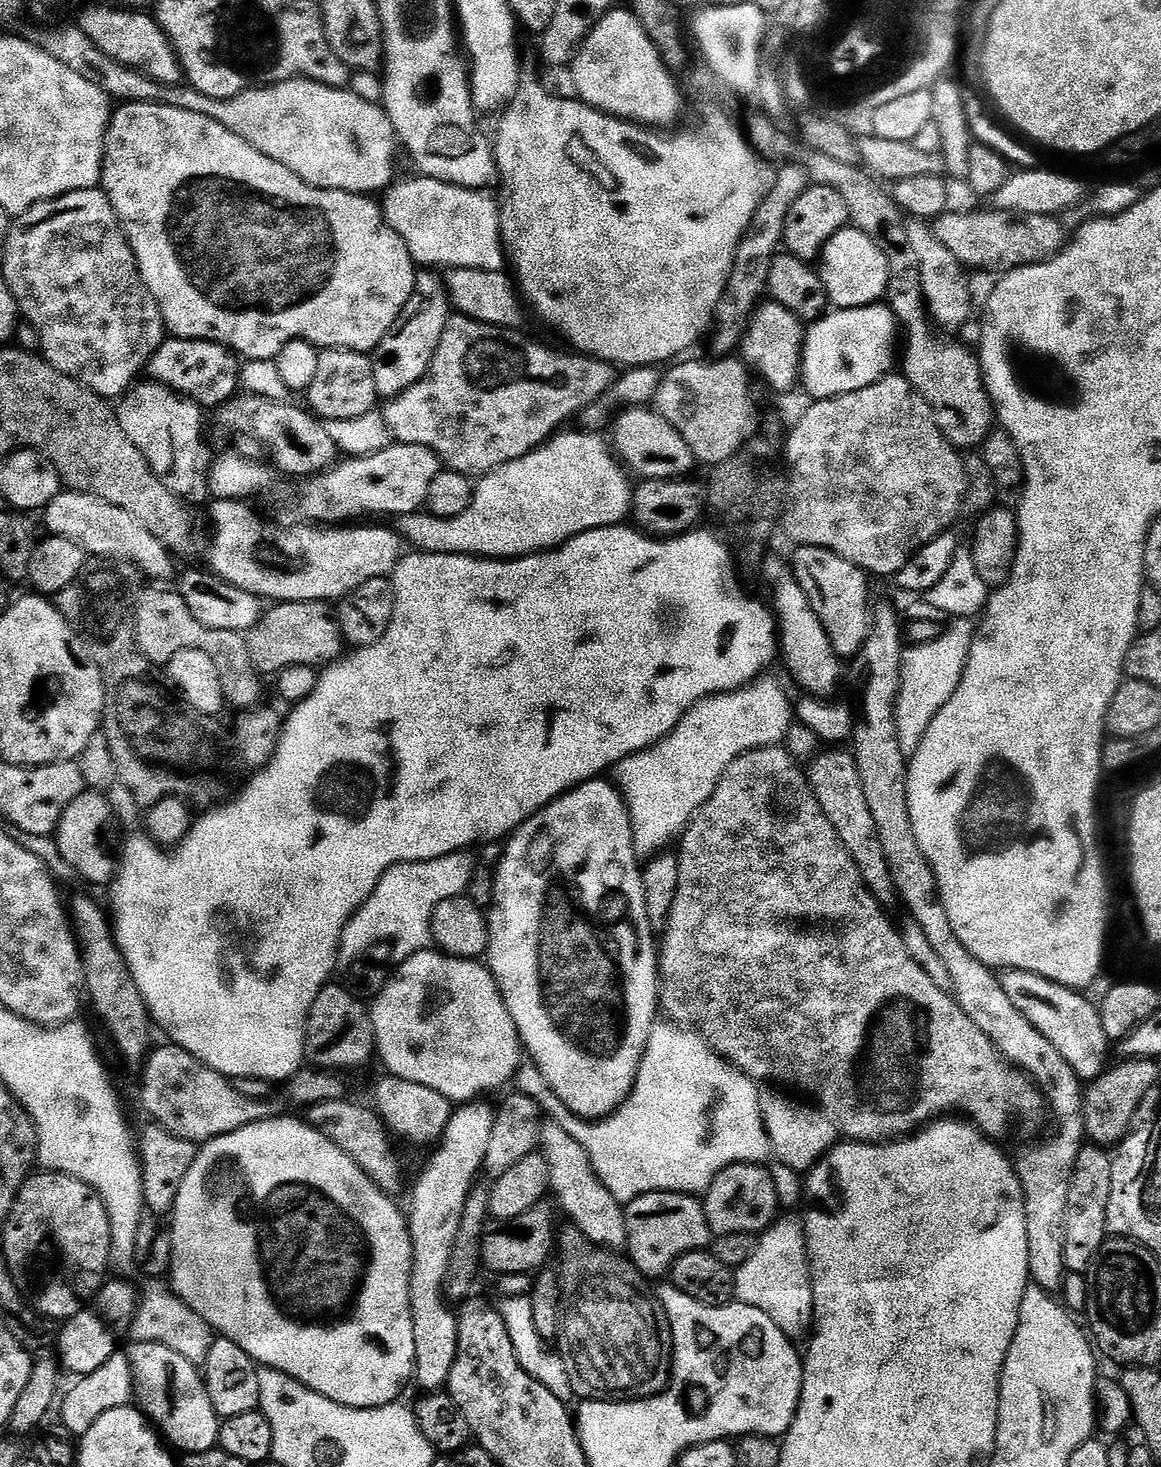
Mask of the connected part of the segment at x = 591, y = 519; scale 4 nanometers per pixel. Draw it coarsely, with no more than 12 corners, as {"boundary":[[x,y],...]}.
{"boundary":[[603,435],[479,477],[466,514],[395,521],[413,549],[515,560],[623,525]]}

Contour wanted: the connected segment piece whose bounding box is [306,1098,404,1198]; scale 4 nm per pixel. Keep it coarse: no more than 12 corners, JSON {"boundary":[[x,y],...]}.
{"boundary":[[318,1102],[306,1120],[386,1195],[404,1188],[397,1141],[371,1107]]}

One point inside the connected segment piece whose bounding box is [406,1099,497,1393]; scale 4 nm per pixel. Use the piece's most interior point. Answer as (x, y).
(439, 1196)

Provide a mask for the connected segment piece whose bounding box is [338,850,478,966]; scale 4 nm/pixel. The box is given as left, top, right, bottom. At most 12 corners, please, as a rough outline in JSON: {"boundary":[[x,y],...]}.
{"boundary":[[471,851],[395,864],[352,915],[339,963],[383,940],[432,944],[434,910],[467,893]]}

